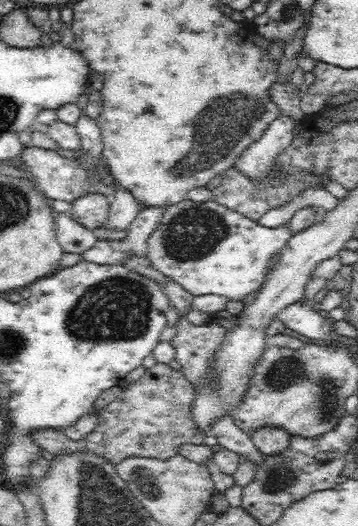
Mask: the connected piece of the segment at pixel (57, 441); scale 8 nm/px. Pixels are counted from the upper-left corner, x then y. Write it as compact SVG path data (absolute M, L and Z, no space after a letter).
M44 428L31 434L31 440L44 449L47 456L61 456L84 450L82 440L72 440L63 432L63 429Z

